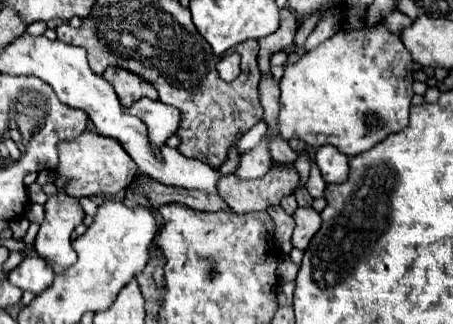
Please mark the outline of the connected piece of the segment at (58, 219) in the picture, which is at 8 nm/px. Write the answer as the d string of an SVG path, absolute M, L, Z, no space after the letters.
M62 178L56 180L56 186L58 186L58 196L56 198L48 198L48 202L44 204L46 220L42 222L42 226L38 230L38 236L36 236L36 254L40 258L44 258L50 264L52 272L58 276L58 274L64 274L64 270L70 268L76 262L76 252L72 248L70 234L74 232L78 224L82 224L84 210L82 210L80 202L76 198L72 198L72 196L68 196L64 192L64 180Z

